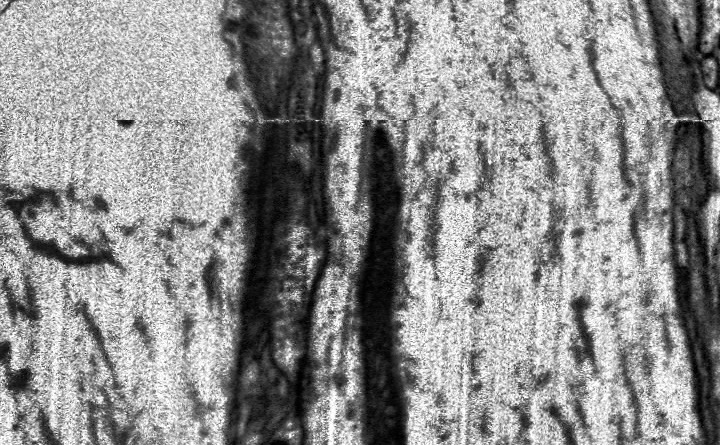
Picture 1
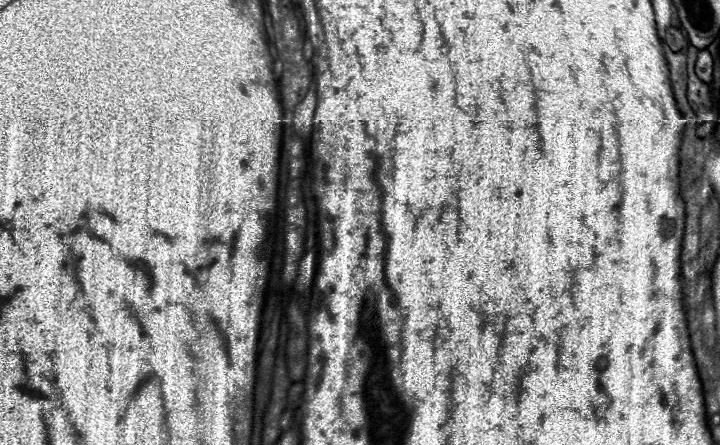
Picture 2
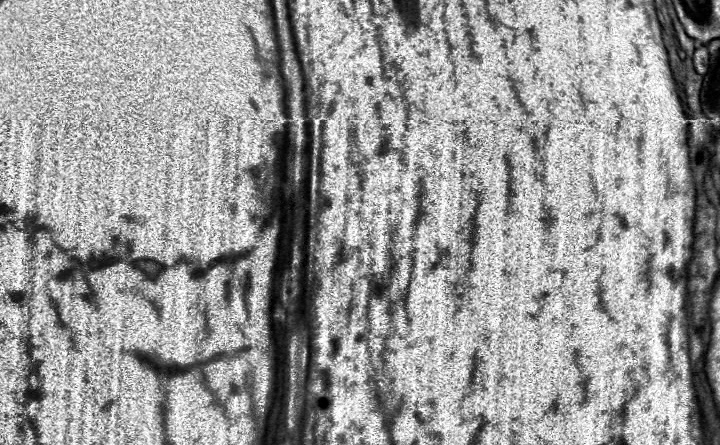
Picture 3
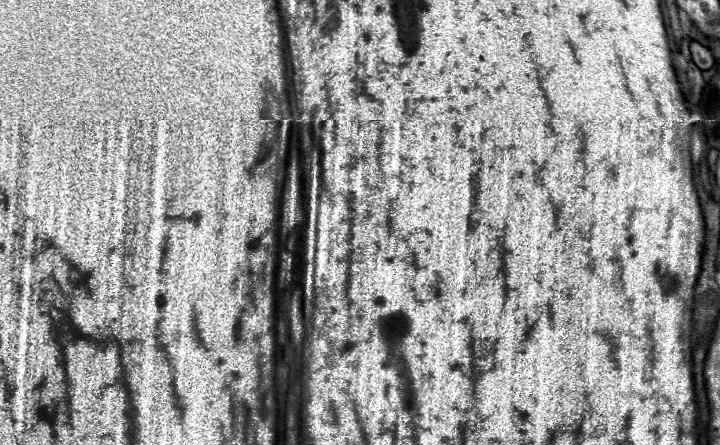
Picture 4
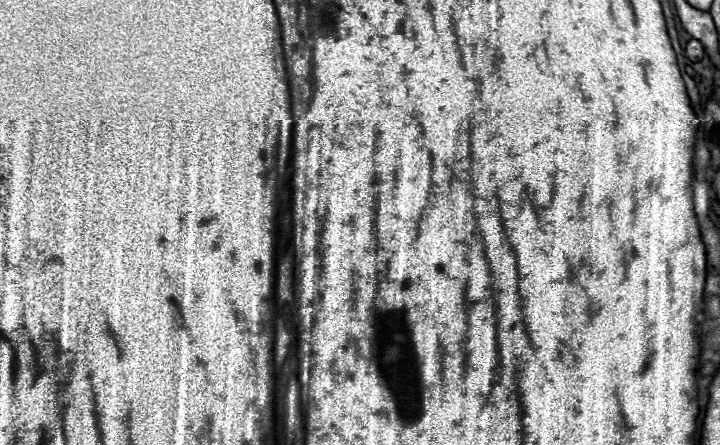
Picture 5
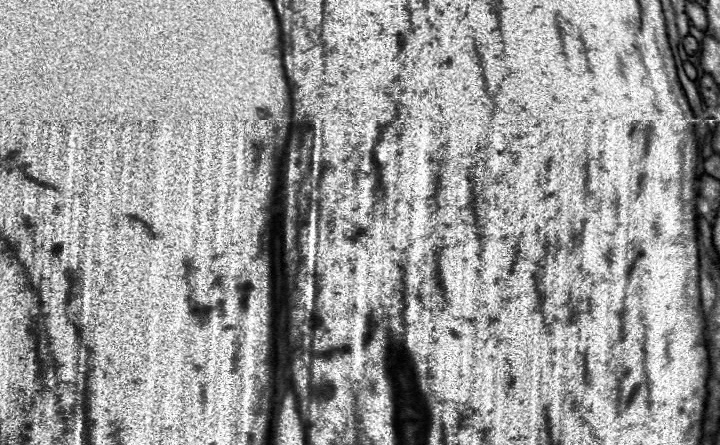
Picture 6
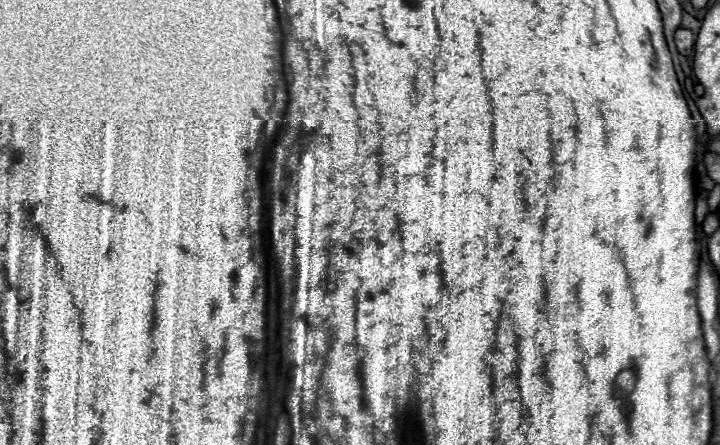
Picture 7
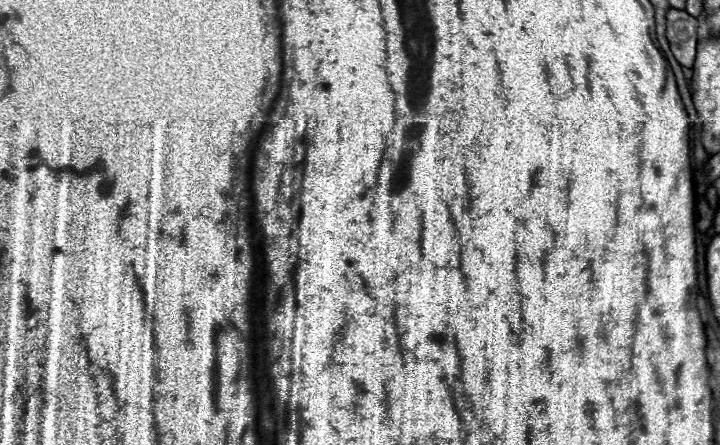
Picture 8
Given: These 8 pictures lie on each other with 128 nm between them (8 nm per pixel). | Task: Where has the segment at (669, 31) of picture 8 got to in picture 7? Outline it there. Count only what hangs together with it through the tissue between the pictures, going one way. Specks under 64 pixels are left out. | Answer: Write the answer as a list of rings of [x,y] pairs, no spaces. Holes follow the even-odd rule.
[[[678,28],[676,34],[674,34],[674,42],[676,42],[676,48],[682,56],[690,56],[692,54],[692,48],[694,48],[694,34],[690,30],[684,30],[684,28]]]

